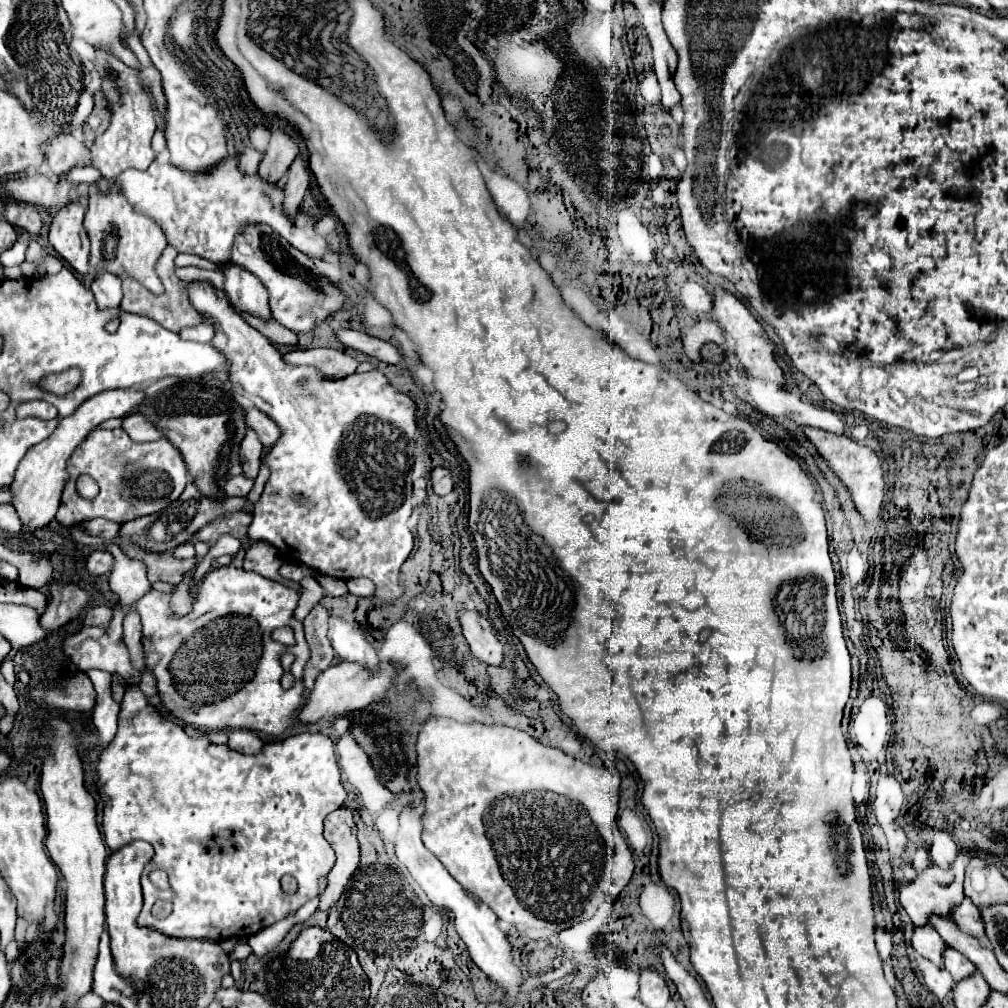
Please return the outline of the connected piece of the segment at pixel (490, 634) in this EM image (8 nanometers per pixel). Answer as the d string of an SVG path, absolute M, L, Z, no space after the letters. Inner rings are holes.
M464 611L460 615L464 637L472 649L472 653L486 665L504 665L504 645L494 633L494 627L488 619Z

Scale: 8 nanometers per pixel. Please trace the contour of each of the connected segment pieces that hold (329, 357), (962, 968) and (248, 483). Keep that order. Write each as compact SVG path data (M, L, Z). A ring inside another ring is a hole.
M296 349L284 355L292 365L314 365L330 379L342 379L356 373L360 361L338 349Z
M952 947L944 949L944 967L952 973L952 977L956 981L960 981L960 979L964 979L976 971L976 965L972 965L972 961L968 961L962 953L958 953Z
M238 475L238 477L232 477L232 479L224 485L224 491L226 491L226 495L230 495L230 497L246 497L246 495L250 493L252 485L254 485L254 479L248 479L248 477L244 477L244 475Z

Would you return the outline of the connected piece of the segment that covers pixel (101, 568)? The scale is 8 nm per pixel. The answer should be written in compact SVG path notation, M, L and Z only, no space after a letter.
M94 551L90 553L90 557L86 559L86 569L92 573L92 575L104 575L104 573L110 573L112 571L112 565L114 565L114 557L106 551Z

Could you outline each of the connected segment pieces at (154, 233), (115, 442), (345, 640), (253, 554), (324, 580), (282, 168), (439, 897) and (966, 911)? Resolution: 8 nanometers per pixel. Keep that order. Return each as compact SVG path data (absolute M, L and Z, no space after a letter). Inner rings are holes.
M92 185L84 227L92 243L90 263L96 271L110 271L116 275L128 273L152 293L158 295L164 291L154 265L168 245L164 231L160 229L160 225L156 225L156 221L148 219L148 215L136 213L136 209L128 205L126 197L116 187L112 187L110 193L98 193L98 189Z
M94 429L90 437L86 437L86 441L74 451L68 471L70 481L64 487L62 503L56 513L58 523L64 527L72 527L96 517L126 523L152 515L168 507L170 501L176 501L190 477L182 453L168 439L134 443L124 429ZM82 473L90 475L100 487L100 493L94 499L84 499L76 491L76 479Z
M336 615L330 621L328 639L336 651L336 655L344 661L358 661L360 665L374 667L378 663L376 649L364 635L362 627L358 627L352 621L346 621L344 617Z
M266 541L254 543L254 545L248 549L246 557L244 557L244 569L246 569L246 571L256 571L256 573L264 575L266 579L274 579L274 581L278 581L278 583L282 583L282 585L286 585L286 587L292 587L294 591L302 593L302 585L298 585L296 581L284 579L284 577L280 575L280 571L278 571L280 565L282 565L282 559L280 559L276 547L268 545Z
M318 575L318 577L316 577L316 581L324 587L326 595L330 595L330 597L340 597L340 595L348 593L346 583L344 583L344 581L340 581L340 579L332 579L332 577L326 577L326 575Z
M272 129L272 139L260 163L258 175L270 183L282 181L296 155L298 155L298 141L282 129Z
M406 807L404 813L400 813L400 829L398 829L398 835L396 835L396 855L398 855L398 859L410 871L410 875L418 881L418 885L428 895L428 899L432 901L432 905L436 905L436 907L440 907L440 909L444 909L444 911L450 913L458 935L466 943L468 953L470 953L472 961L480 967L480 971L486 973L488 979L494 981L500 989L504 989L508 993L518 991L520 985L524 983L526 975L514 963L512 945L508 943L506 933L498 929L498 917L496 917L496 913L492 909L488 909L482 901L476 903L476 899L470 897L452 879L452 875L446 871L446 867L424 847L424 843L420 839L420 833L422 833L420 813L414 813L412 807ZM404 837L410 837L410 841L400 841Z
M968 897L956 905L956 909L952 909L952 919L956 921L956 925L960 925L960 929L968 935L974 937L982 937L984 935L984 923L980 919L980 913L976 909L976 905L972 905L972 901L968 901Z

